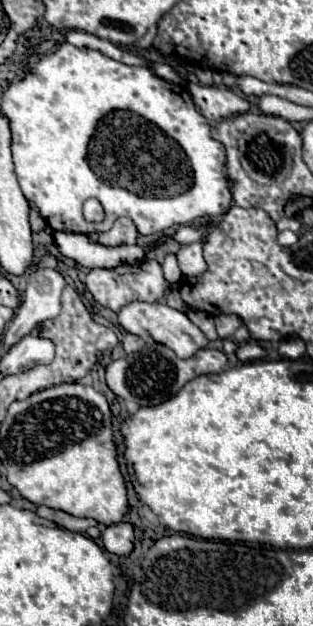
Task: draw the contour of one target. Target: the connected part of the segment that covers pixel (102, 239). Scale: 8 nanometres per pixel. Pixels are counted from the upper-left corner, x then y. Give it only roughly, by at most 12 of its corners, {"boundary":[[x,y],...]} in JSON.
{"boundary":[[117,218],[111,230],[91,232],[99,244],[133,244],[139,238],[129,218]]}

